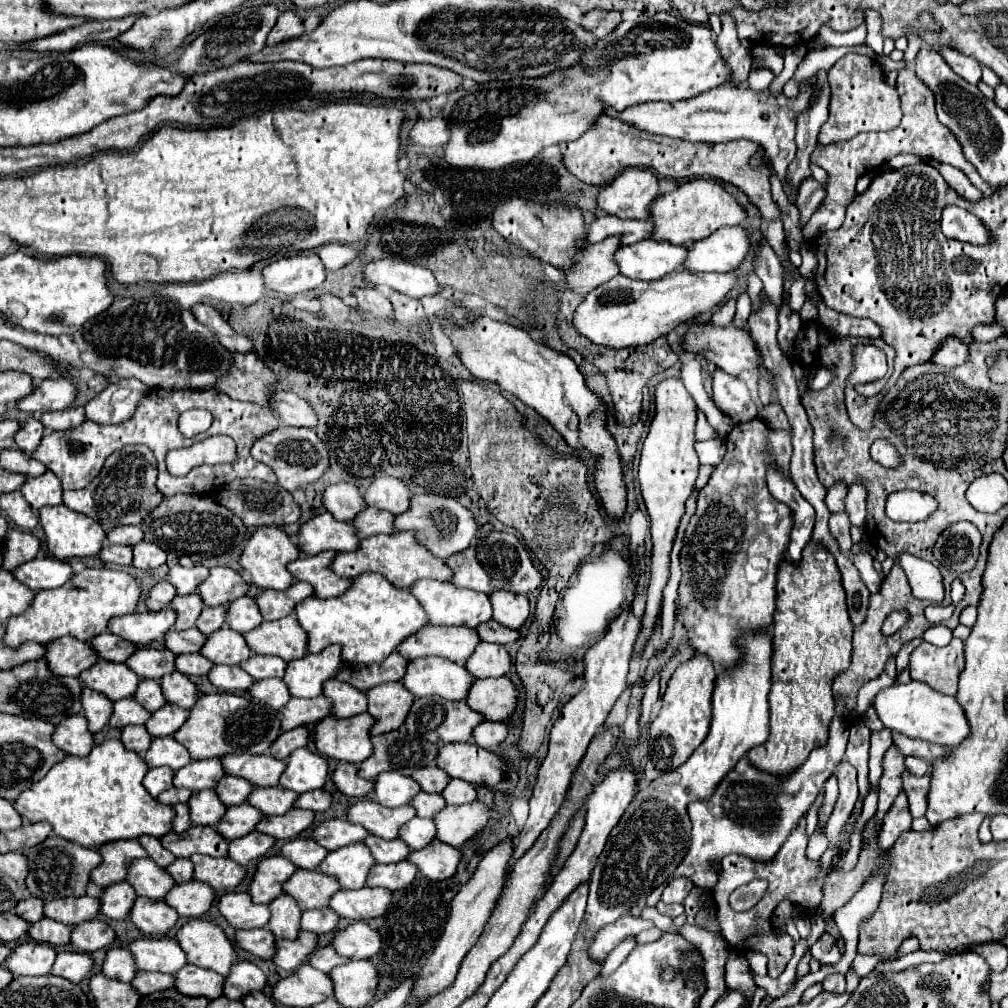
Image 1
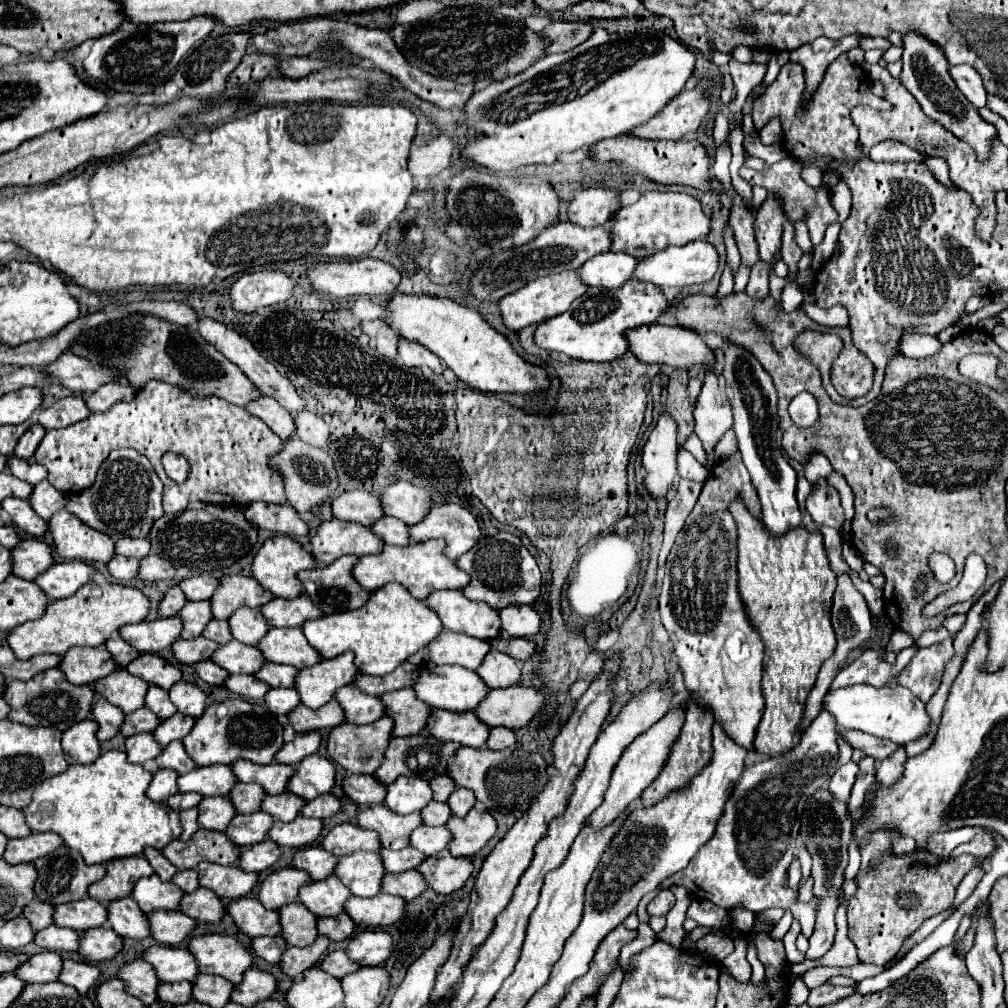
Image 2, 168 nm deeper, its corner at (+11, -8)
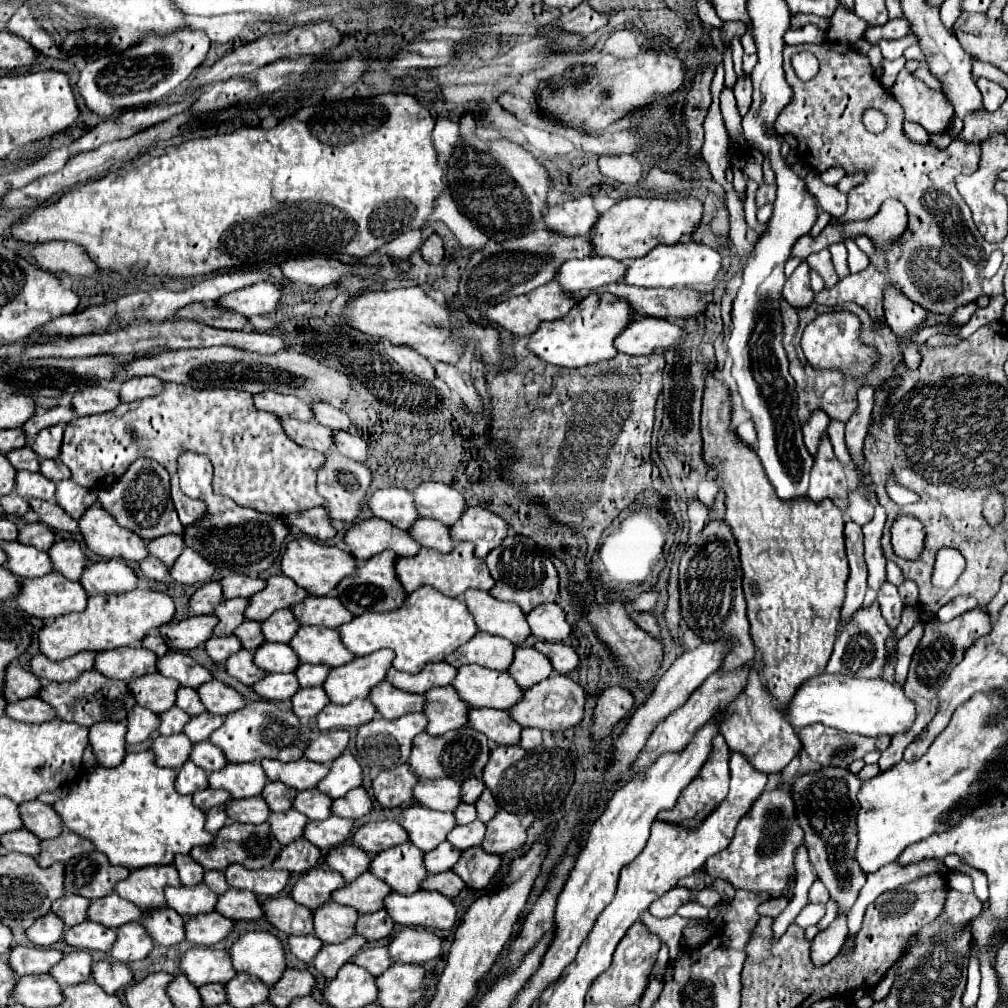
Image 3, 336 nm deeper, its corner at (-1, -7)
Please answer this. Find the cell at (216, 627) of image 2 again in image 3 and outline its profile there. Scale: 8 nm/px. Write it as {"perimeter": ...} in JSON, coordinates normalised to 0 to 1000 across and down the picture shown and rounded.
{"perimeter":[[[244,616],[240,618],[240,622],[236,622],[236,626],[232,626],[238,636],[240,642],[246,646],[254,646],[260,638],[262,638],[262,630],[260,630],[260,618],[256,616]]]}

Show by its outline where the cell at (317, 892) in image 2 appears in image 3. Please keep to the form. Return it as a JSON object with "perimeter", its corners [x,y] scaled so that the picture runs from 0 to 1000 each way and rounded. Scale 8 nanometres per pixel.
{"perimeter":[[[371,866],[357,868],[345,880],[339,880],[331,886],[331,894],[337,898],[351,900],[355,906],[371,906],[381,900],[381,892],[389,886],[389,880],[375,872]]]}

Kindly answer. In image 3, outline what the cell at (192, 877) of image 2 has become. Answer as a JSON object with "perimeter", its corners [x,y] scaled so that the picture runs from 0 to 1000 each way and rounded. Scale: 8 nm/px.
{"perimeter":[[[204,864],[202,866],[202,876],[210,882],[210,884],[216,884],[216,888],[222,888],[228,878],[224,876],[224,870],[222,870],[222,864]]]}

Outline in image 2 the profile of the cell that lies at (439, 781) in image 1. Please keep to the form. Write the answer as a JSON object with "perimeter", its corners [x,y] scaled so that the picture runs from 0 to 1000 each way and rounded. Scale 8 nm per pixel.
{"perimeter":[[[438,768],[438,770],[431,770],[427,774],[427,782],[429,782],[429,792],[433,796],[442,796],[444,790],[446,790],[446,786],[450,784],[450,776],[444,770]]]}

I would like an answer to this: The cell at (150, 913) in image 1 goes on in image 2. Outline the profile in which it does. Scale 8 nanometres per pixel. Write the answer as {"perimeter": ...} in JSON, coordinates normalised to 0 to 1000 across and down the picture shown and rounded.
{"perimeter":[[[153,903],[147,907],[149,929],[165,938],[179,937],[194,919],[194,913],[188,913],[177,903]]]}

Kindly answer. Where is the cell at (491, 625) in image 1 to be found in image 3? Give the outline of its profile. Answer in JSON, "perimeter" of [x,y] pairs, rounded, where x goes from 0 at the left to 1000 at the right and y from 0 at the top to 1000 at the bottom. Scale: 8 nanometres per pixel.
{"perimeter":[[[546,638],[544,644],[538,644],[538,648],[542,648],[542,652],[548,656],[550,666],[554,666],[558,670],[571,666],[571,662],[575,658],[573,648],[565,640],[560,640],[560,638]]]}

